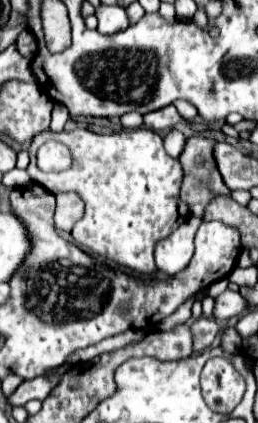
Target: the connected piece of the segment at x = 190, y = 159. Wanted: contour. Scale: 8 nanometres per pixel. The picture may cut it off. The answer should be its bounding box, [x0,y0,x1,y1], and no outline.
[179,137,231,217]

